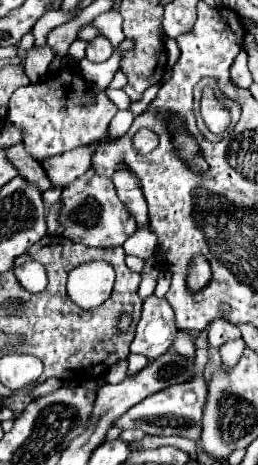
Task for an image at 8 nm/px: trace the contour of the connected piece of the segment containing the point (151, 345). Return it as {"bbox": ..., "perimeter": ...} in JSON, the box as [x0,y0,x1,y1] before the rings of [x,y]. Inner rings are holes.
{"bbox":[131,295,173,359],"perimeter":[[[151,295],[145,299],[145,309],[137,325],[137,335],[131,343],[131,353],[141,353],[149,359],[165,353],[173,343],[173,309],[167,299]]]}

